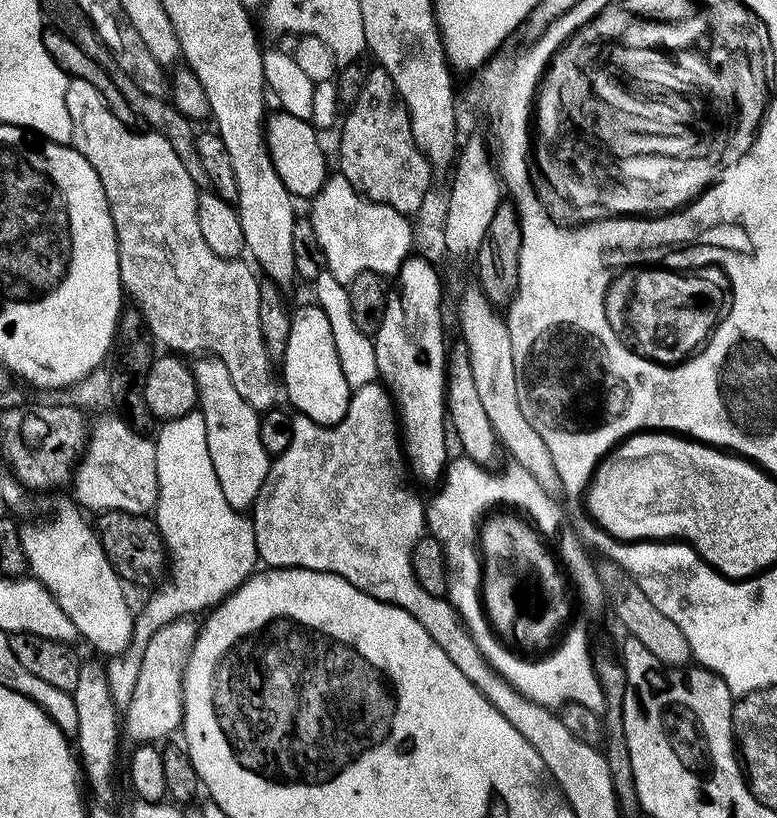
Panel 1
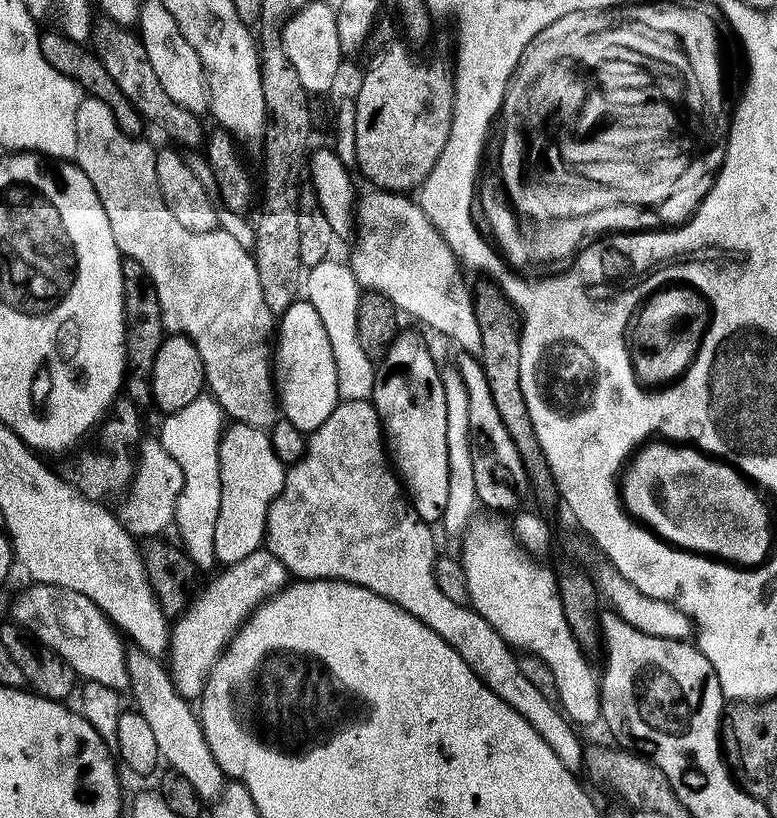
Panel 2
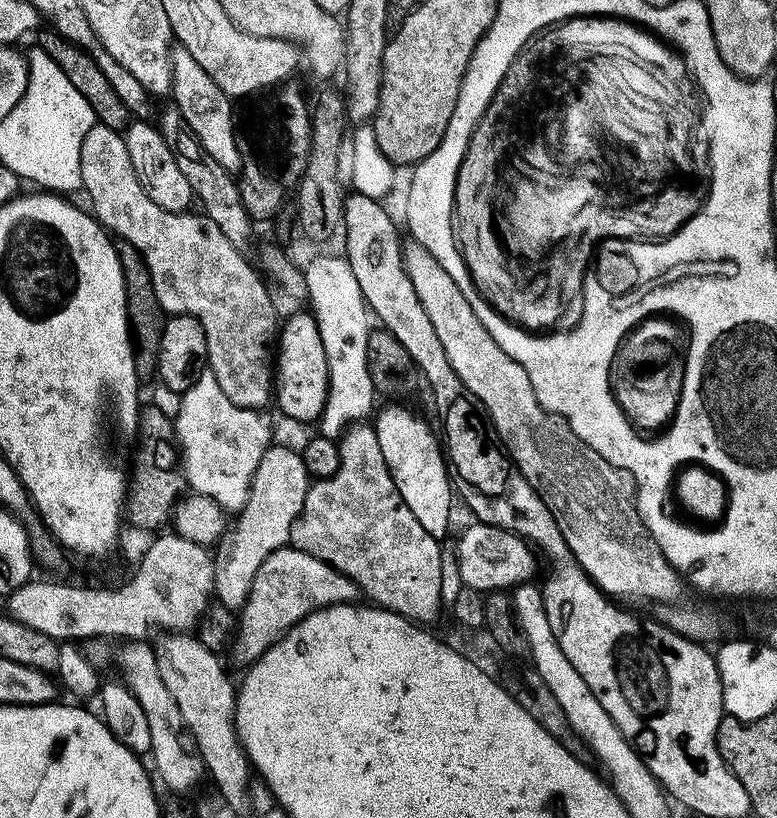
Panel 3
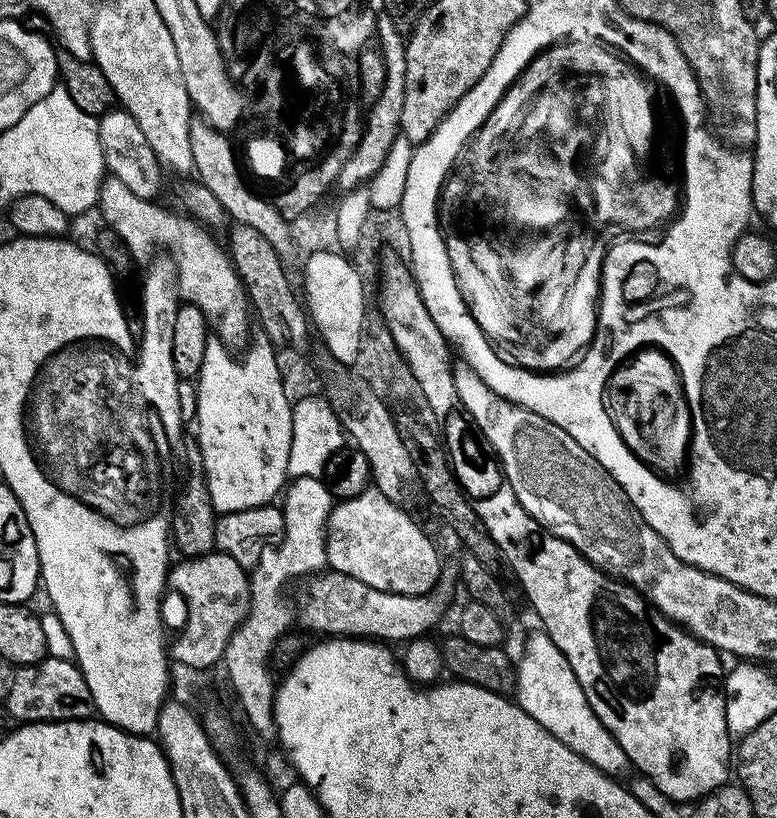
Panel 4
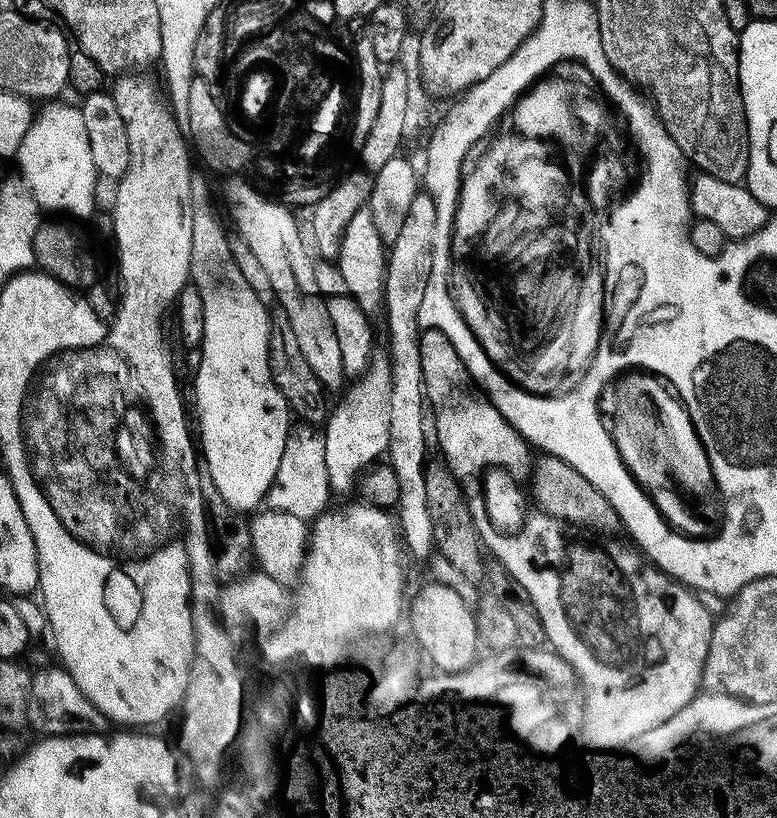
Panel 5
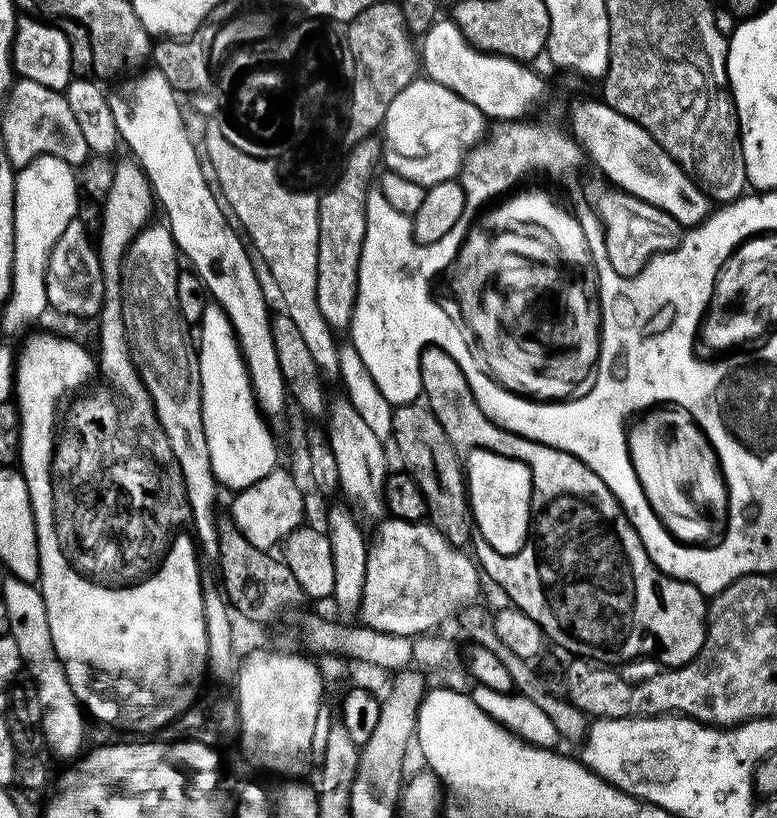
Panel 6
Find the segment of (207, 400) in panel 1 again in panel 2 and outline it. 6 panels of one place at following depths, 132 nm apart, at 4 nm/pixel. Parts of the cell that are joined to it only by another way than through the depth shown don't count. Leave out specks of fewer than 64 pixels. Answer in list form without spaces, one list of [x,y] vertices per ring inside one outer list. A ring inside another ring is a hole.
[[[232,422],[225,427],[224,435],[220,438],[220,505],[218,506],[218,522],[214,530],[214,546],[217,561],[229,566],[242,562],[248,554],[254,554],[256,548],[264,544],[266,518],[274,498],[284,485],[286,465],[274,454],[268,432],[262,428]]]

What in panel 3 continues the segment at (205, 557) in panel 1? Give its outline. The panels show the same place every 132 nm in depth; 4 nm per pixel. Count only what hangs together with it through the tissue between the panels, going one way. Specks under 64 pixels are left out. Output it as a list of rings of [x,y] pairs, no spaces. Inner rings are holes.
[[[211,370],[201,372],[194,386],[183,392],[179,400],[180,409],[174,412],[174,440],[182,457],[183,475],[190,488],[192,484],[191,491],[210,498],[219,508],[229,513],[239,513],[248,497],[254,470],[258,470],[258,462],[262,462],[262,454],[273,443],[272,428],[264,417],[265,413],[254,409],[242,409],[241,406],[230,402],[215,381]]]

